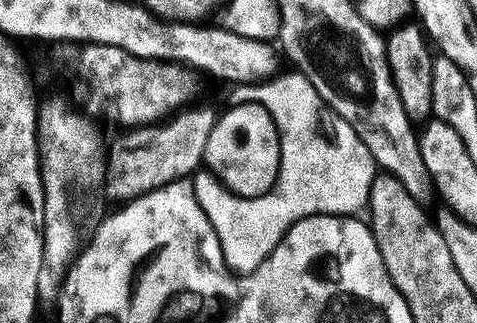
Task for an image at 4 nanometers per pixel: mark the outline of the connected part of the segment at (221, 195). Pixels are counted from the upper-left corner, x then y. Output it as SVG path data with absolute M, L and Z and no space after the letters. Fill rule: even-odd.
M298 70L282 71L264 82L240 85L240 99L262 104L278 128L279 146L284 147L281 179L273 195L249 203L235 200L232 192L209 170L192 177L193 193L213 223L225 265L234 273L248 274L275 250L287 230L307 212L319 216L357 214L368 205L375 163L359 135L339 116L326 110L319 94Z

